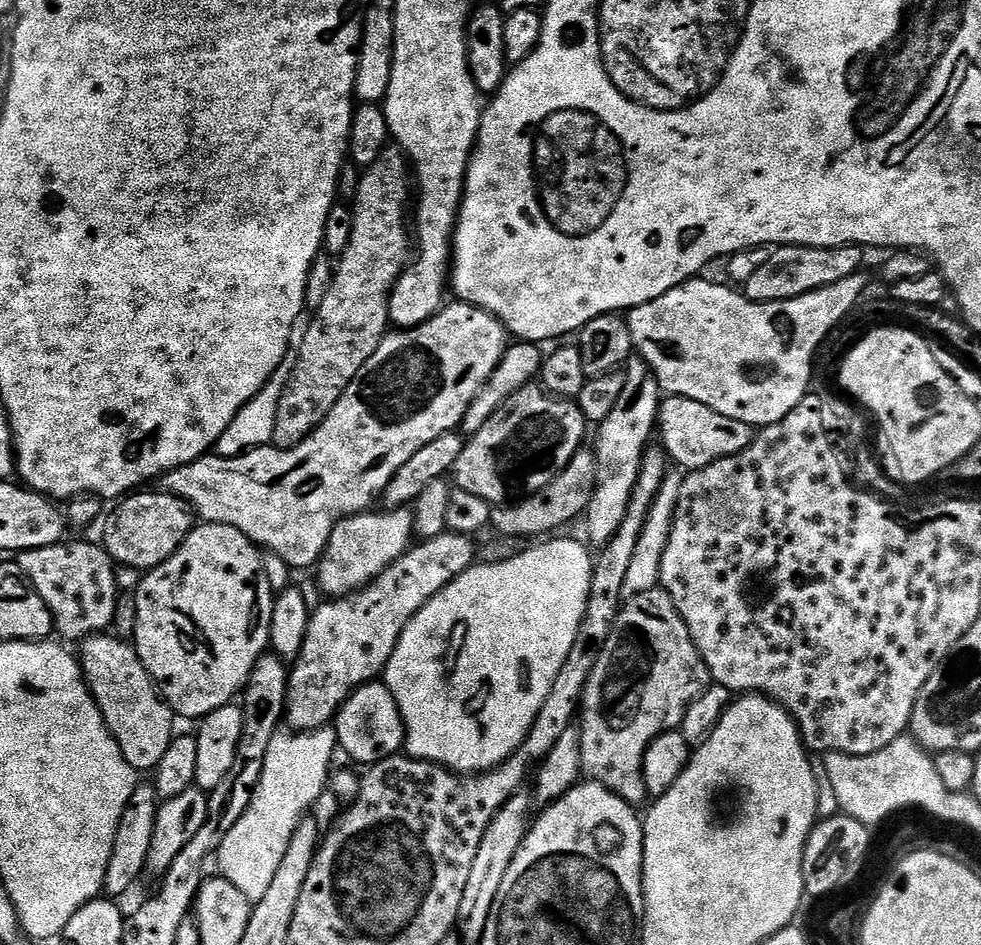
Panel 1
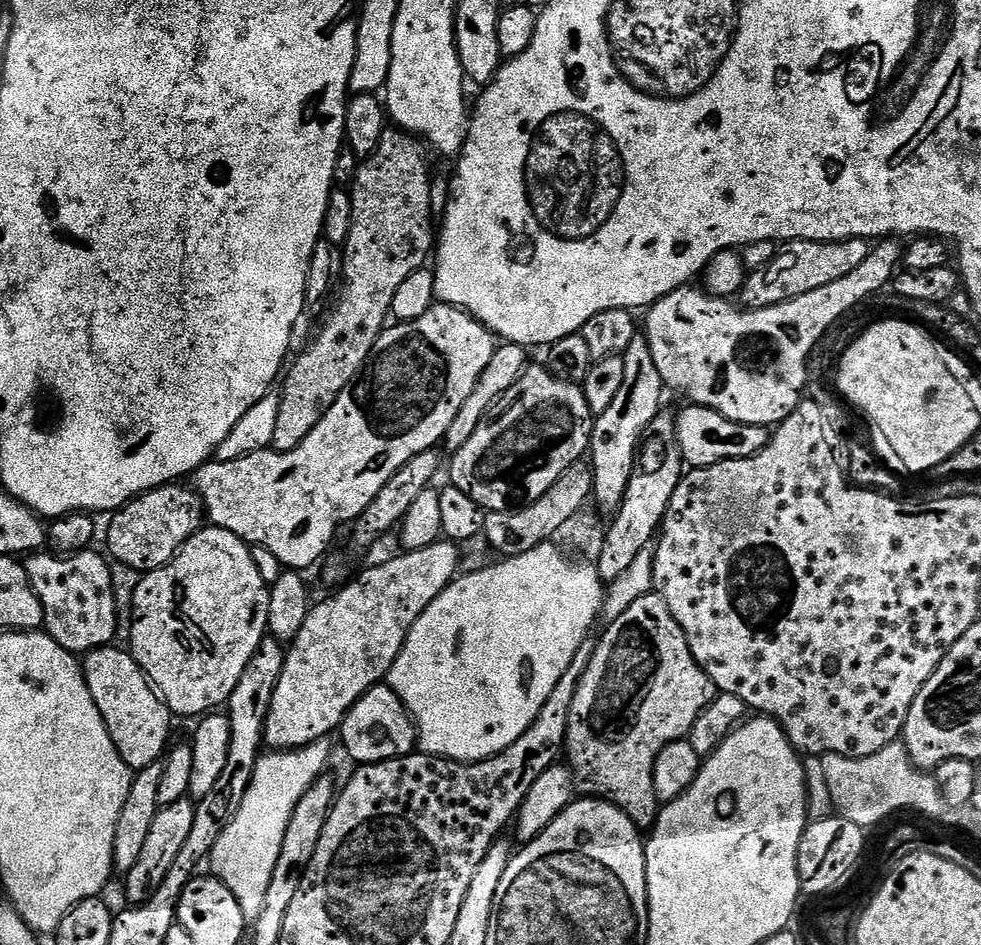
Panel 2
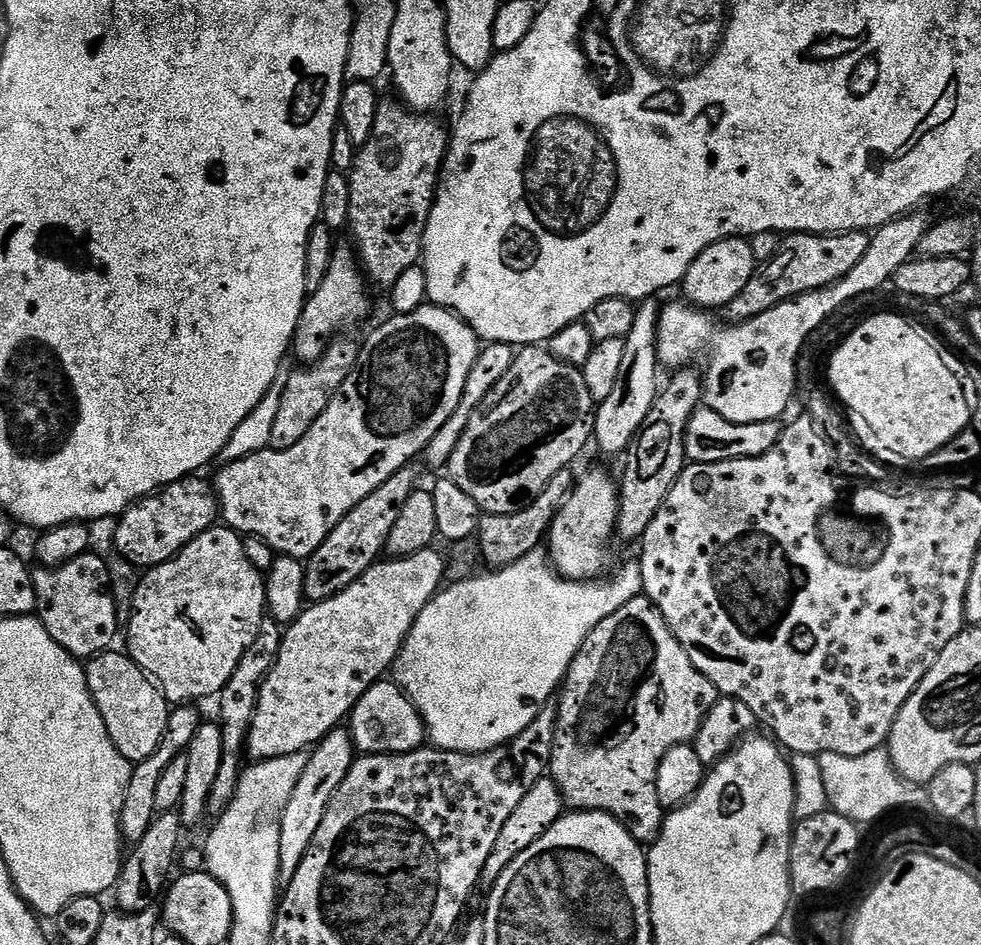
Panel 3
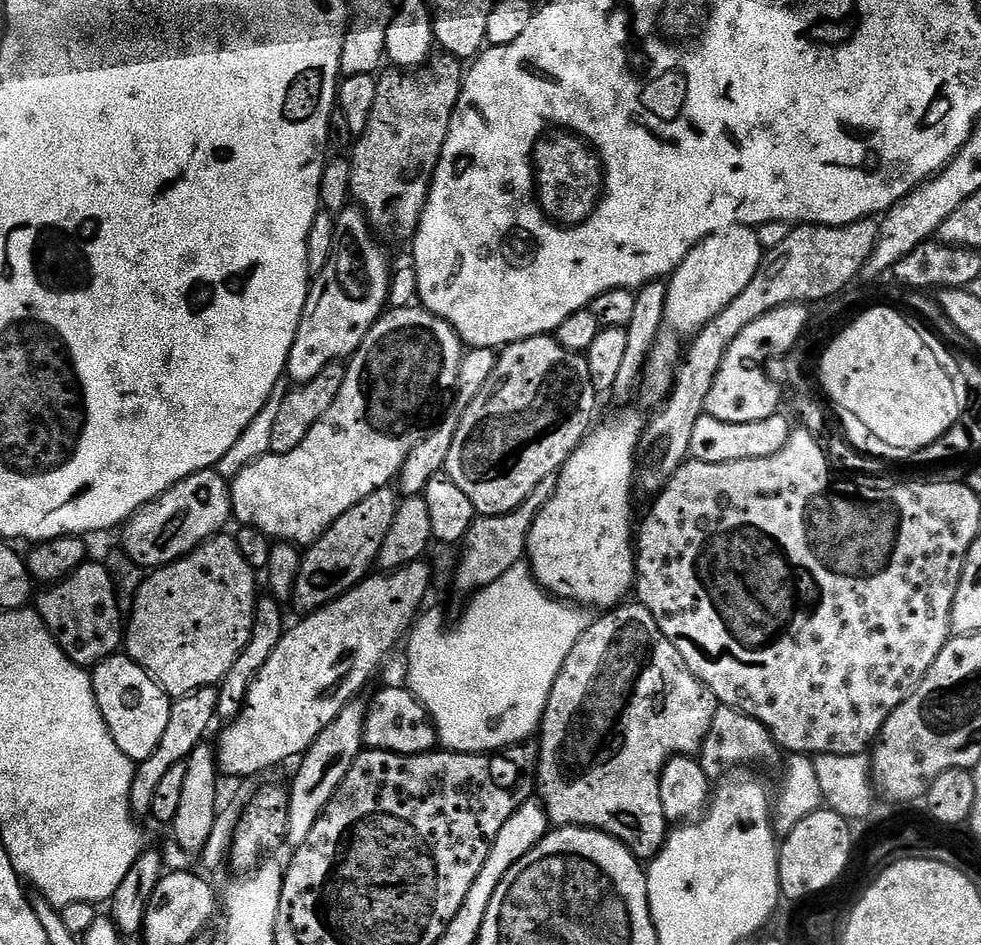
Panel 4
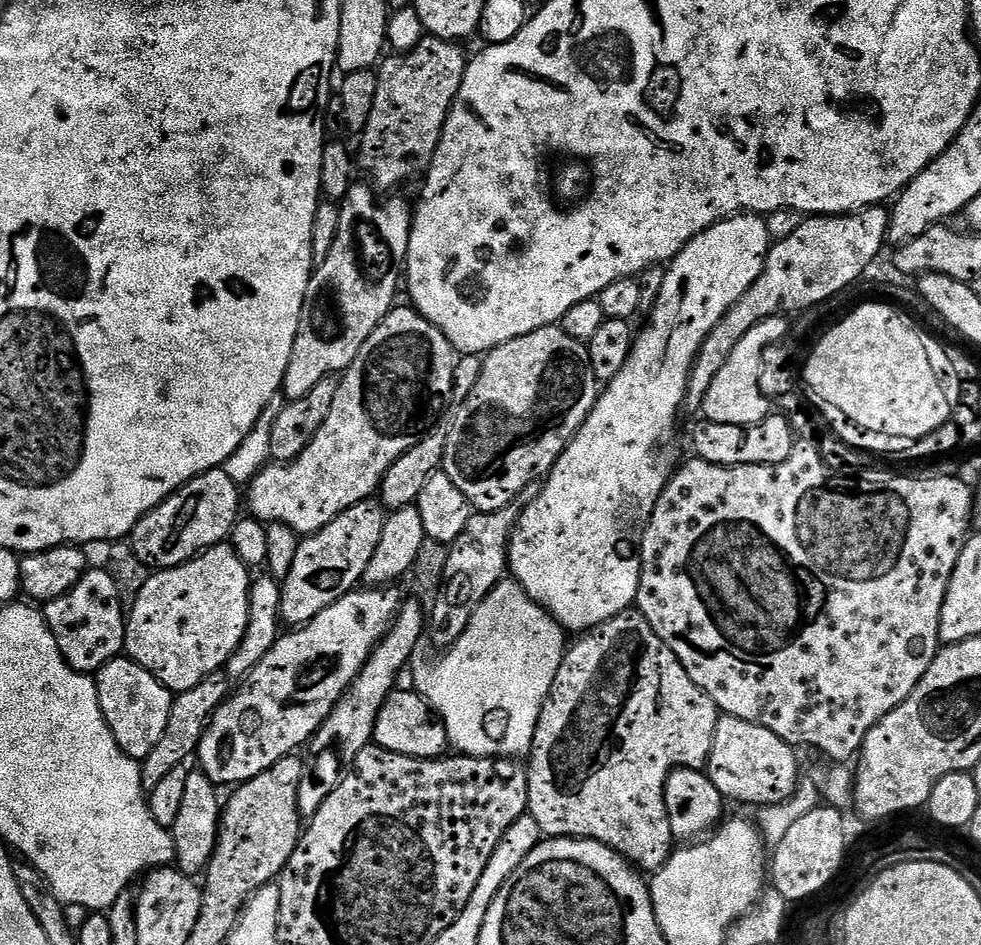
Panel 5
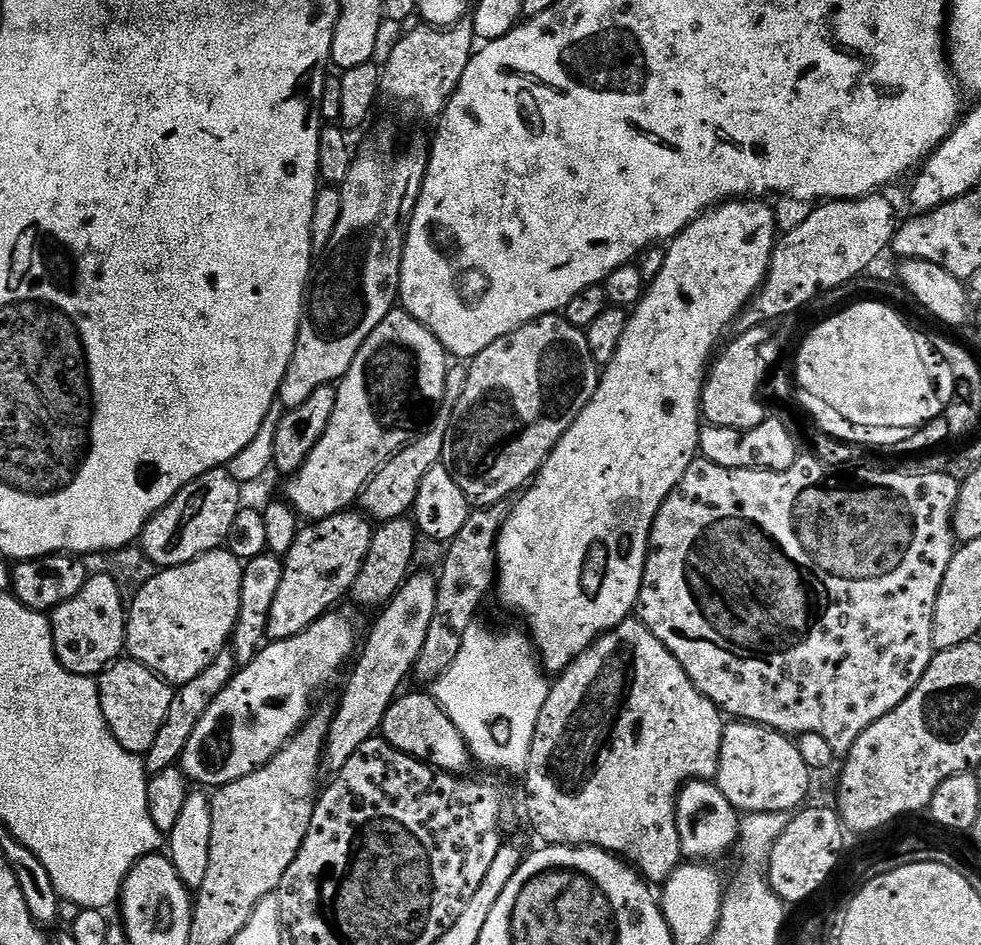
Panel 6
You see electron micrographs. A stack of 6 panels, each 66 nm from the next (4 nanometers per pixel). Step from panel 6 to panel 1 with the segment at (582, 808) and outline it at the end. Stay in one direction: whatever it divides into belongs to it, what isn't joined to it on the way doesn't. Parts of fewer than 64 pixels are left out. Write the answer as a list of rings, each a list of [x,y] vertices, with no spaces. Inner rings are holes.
[[[657,586],[631,597],[618,614],[618,618],[614,622],[614,630],[610,630],[610,638],[606,638],[606,646],[603,648],[602,654],[598,654],[598,662],[594,662],[594,670],[586,682],[584,697],[580,699],[578,727],[580,730],[580,767],[583,775],[589,781],[606,786],[614,794],[621,796],[626,803],[640,806],[643,800],[647,801],[649,799],[646,782],[644,781],[644,755],[650,746],[650,742],[662,734],[677,731],[682,721],[686,718],[686,710],[708,687],[710,687],[708,667],[702,658],[702,654],[698,654],[698,646],[694,646],[694,638],[690,638],[690,630],[686,630],[686,622],[678,614],[671,594],[665,588]]]

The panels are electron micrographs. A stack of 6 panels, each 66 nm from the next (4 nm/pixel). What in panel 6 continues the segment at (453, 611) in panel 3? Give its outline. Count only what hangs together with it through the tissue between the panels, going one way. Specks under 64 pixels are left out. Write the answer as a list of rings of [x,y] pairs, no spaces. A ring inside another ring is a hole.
[[[474,622],[466,630],[458,658],[431,685],[430,692],[450,722],[458,726],[475,759],[477,756],[488,768],[522,774],[528,768],[538,714],[546,706],[550,680],[523,631],[491,632],[480,623]]]

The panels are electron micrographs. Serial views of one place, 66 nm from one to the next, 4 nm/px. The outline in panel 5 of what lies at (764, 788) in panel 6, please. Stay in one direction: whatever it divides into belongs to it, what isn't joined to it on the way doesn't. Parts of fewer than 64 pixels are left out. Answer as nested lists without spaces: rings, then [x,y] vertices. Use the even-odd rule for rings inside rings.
[[[721,715],[714,732],[714,746],[710,748],[706,771],[710,782],[718,786],[725,801],[737,800],[740,804],[751,806],[777,804],[789,800],[802,779],[796,752],[793,745],[778,738],[774,730],[766,730],[766,726]]]

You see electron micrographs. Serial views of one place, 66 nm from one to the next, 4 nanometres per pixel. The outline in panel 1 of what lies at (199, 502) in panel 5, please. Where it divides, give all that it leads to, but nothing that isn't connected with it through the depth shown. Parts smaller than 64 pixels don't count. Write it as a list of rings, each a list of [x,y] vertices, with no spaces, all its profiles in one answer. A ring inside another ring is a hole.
[[[137,490],[123,497],[115,505],[117,508],[113,512],[111,509],[103,521],[105,524],[102,547],[117,565],[125,568],[157,568],[174,555],[194,527],[194,513],[186,501],[179,500],[177,496],[163,490],[144,491],[148,490]]]

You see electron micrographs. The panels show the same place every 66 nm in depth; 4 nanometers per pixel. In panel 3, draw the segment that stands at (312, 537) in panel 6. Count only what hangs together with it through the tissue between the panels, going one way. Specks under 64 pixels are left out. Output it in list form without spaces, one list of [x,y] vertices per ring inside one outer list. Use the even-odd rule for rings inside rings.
[[[415,463],[407,464],[402,470],[394,473],[385,484],[378,486],[374,494],[362,498],[354,510],[327,538],[318,546],[313,556],[308,557],[304,573],[304,594],[309,601],[328,600],[344,592],[356,581],[367,568],[381,559],[387,549],[390,530],[394,530],[394,522],[398,522],[398,514],[402,514],[402,506],[412,492],[417,491],[420,472]]]

